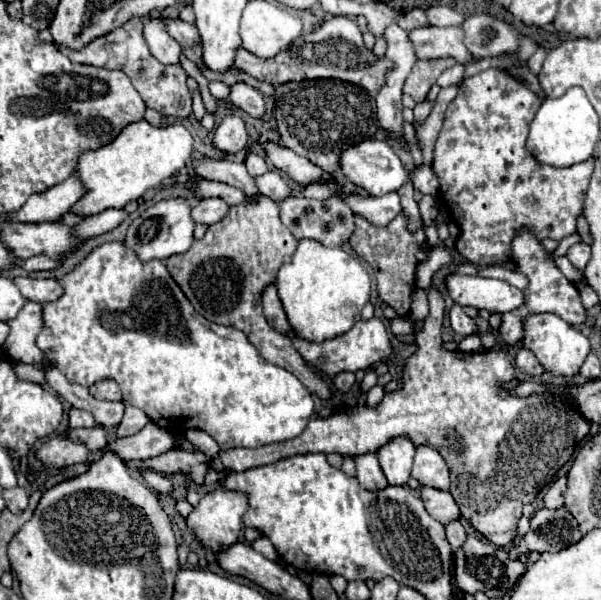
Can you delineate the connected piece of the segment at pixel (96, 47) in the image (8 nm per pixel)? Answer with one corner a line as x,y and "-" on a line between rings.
133,18
133,20
125,22
121,28
115,28
113,32
93,40
83,50
69,50
69,48
61,48
61,46
59,46
59,50
73,62
125,72
131,78
135,90
141,94
147,108
161,112
165,118
183,120
191,114
191,96
189,96
189,88
185,84
187,74
183,72
183,68
179,64
161,64
157,58
153,58
153,54
149,52
147,44
145,44
145,38
143,38
141,18

